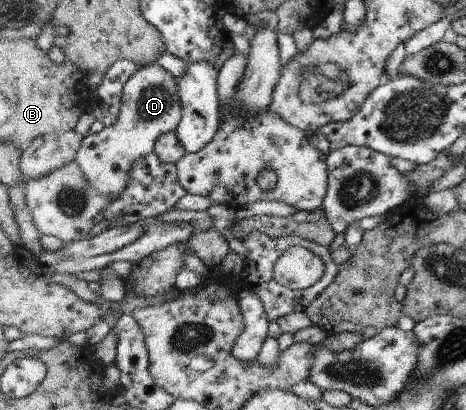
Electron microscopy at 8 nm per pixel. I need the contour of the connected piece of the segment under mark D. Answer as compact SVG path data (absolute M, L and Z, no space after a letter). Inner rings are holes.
M146 65L139 69L125 86L119 121L111 127L105 125L101 132L89 135L83 141L76 161L89 175L89 181L93 181L101 193L111 197L110 203L117 201L129 187L133 163L153 152L161 136L179 127L183 114L177 84L178 79L161 65Z

